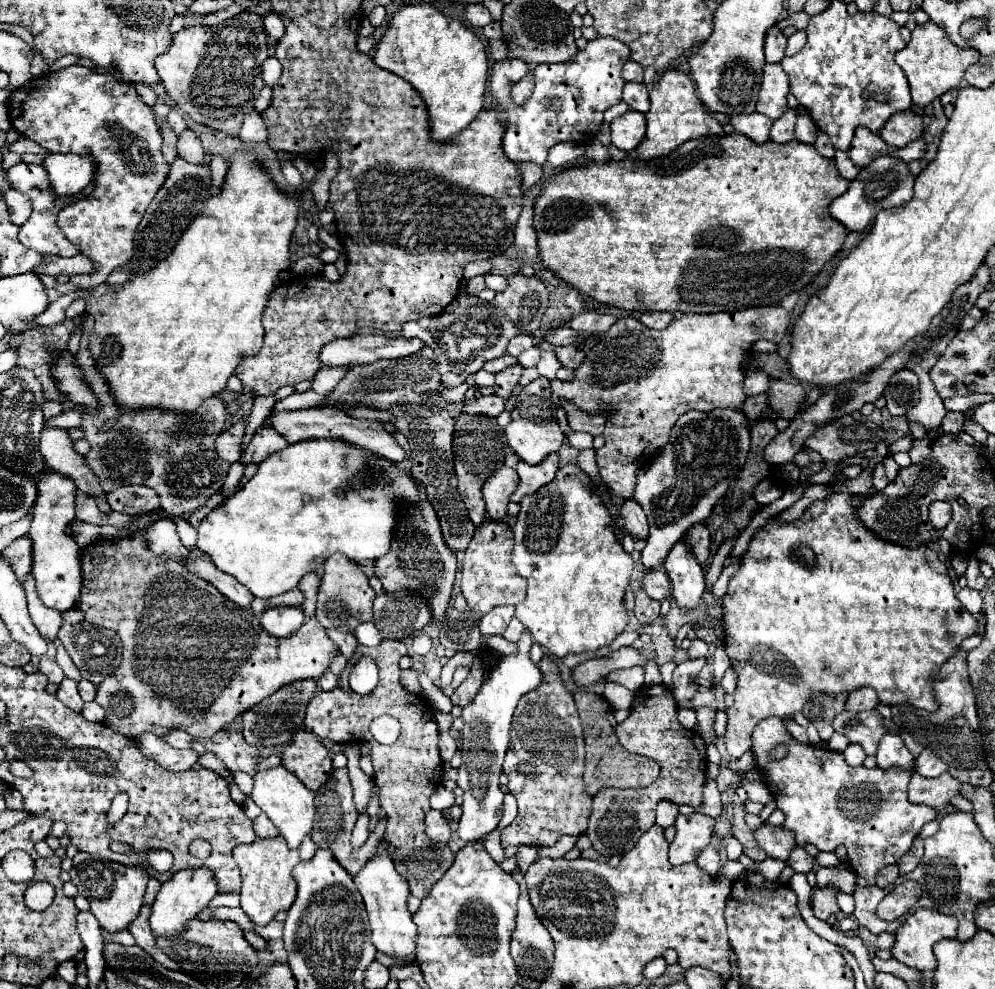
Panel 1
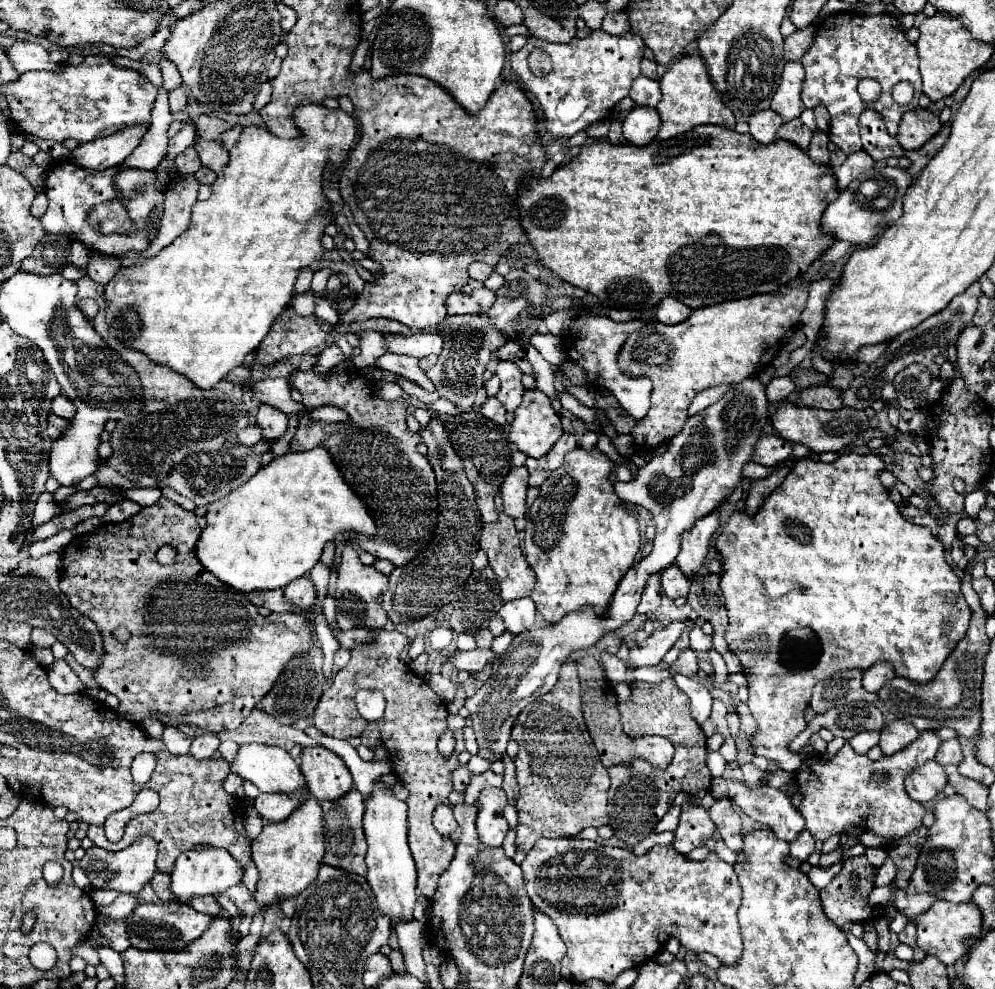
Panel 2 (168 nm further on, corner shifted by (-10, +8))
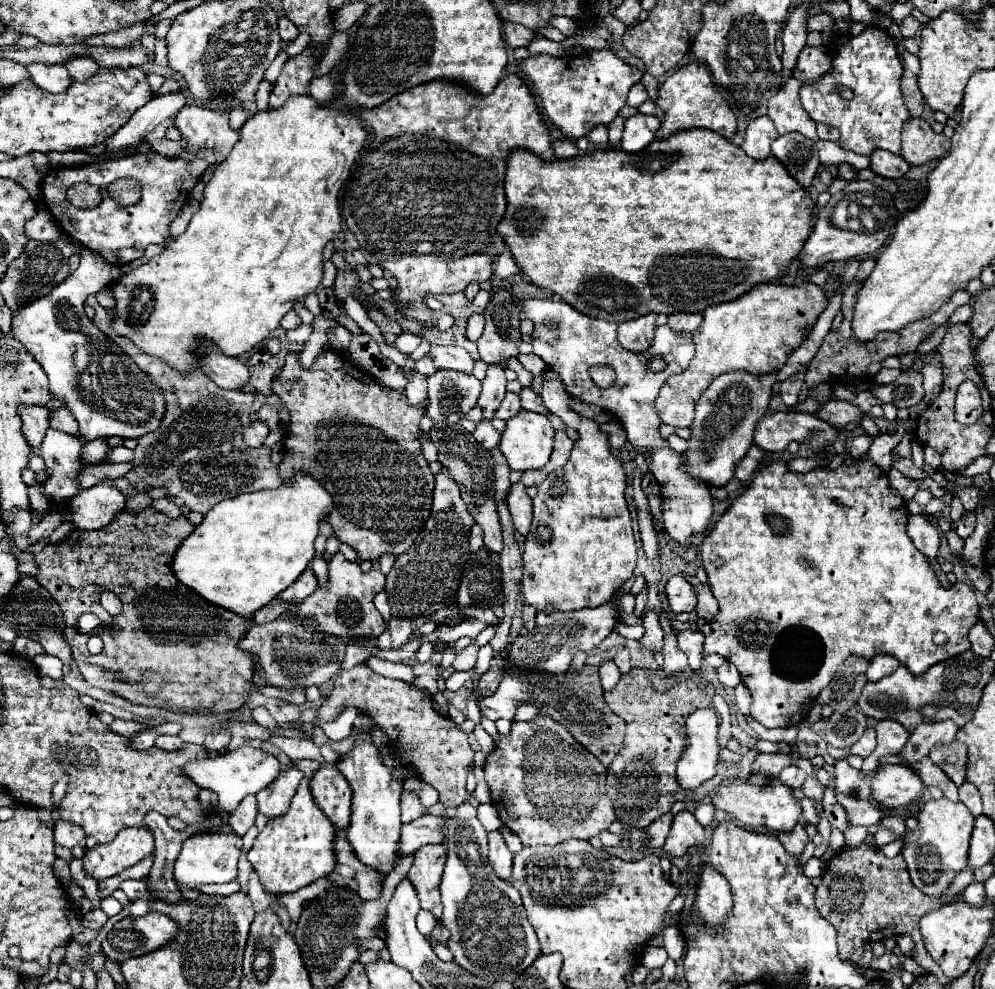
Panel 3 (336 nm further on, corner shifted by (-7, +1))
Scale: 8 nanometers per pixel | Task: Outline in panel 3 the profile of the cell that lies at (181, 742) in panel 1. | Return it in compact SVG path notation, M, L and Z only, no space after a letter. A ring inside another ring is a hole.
M160 735L156 739L156 747L164 749L164 751L178 751L182 747L182 739L180 737L172 737L172 735Z

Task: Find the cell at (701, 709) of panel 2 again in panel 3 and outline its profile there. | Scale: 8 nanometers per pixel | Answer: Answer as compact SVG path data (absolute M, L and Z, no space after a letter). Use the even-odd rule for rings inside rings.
M712 707L696 709L686 719L688 747L678 763L678 783L686 789L696 789L706 779L716 775L718 763L718 717Z

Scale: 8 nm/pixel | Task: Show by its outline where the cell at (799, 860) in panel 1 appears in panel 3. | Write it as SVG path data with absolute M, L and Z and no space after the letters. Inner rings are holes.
M800 823L792 829L792 833L778 833L778 839L782 839L782 845L790 855L800 855L808 843L806 829Z

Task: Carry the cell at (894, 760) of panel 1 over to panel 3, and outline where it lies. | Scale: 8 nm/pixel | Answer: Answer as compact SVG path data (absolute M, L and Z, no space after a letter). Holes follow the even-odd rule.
M892 719L880 721L876 725L876 733L878 733L878 745L872 753L874 759L886 757L886 755L898 755L910 735L898 721L892 721Z

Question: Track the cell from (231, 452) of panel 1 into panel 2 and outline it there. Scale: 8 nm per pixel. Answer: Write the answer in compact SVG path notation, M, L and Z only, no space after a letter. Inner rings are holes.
M255 424L255 426L247 426L245 430L239 432L239 442L245 444L245 446L255 446L259 440L261 440L261 428Z

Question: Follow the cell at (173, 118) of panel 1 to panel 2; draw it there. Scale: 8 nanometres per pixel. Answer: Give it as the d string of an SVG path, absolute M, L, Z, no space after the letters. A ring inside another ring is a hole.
M177 86L175 90L169 92L169 106L171 106L171 110L181 110L187 106L187 96L181 86Z

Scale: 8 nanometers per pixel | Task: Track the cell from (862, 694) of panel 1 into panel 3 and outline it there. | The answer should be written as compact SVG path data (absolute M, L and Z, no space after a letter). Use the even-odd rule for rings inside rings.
M880 655L880 657L874 657L866 669L866 679L870 683L876 683L880 681L882 677L888 677L890 673L894 673L898 669L898 659L890 657L890 655Z

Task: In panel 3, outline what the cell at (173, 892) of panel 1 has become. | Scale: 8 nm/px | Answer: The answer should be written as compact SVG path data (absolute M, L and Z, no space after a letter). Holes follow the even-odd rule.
M228 825L214 827L204 835L188 837L174 865L174 881L184 889L196 889L200 885L234 881L238 877L238 859L242 853L240 843L242 843L242 837L236 835Z

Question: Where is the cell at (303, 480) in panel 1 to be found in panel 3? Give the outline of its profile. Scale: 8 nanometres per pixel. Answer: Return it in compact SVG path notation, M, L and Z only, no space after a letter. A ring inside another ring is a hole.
M298 471L290 481L282 483L276 489L262 489L238 495L234 499L222 501L214 505L204 521L192 531L192 535L178 547L174 557L174 573L176 577L206 601L214 605L222 605L242 617L250 617L254 611L270 603L280 591L290 587L302 571L314 559L314 539L318 537L320 523L334 509L330 493L306 471Z

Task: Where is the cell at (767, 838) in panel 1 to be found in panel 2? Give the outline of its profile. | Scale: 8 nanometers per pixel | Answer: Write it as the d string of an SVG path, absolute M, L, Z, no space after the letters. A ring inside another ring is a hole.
M717 778L713 780L711 784L711 796L715 800L721 800L721 798L729 798L735 806L741 808L741 812L745 812L747 816L751 816L753 820L769 826L781 840L785 842L793 842L797 838L797 834L805 828L805 818L801 816L801 812L791 804L791 798L787 796L787 792L779 790L779 788L771 788L767 784L761 784L759 788L749 788L745 782L741 780L727 780L727 778Z

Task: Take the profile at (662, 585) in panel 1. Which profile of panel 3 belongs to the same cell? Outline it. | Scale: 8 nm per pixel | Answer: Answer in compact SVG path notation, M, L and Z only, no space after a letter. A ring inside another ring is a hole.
M674 575L666 581L664 585L664 593L668 599L668 605L674 613L682 613L682 611L692 611L696 607L696 593L692 589L692 585L680 577Z

